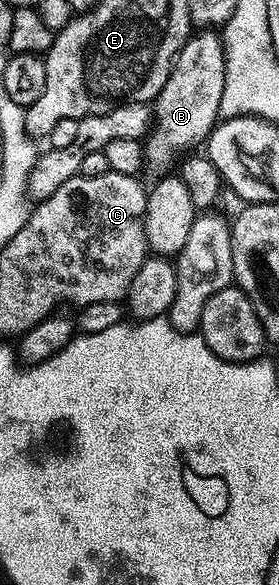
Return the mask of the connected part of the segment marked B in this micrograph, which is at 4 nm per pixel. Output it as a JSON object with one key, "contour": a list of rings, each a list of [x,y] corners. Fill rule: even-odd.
{"contour":[[[205,28],[199,33],[202,34],[194,33],[189,37],[177,53],[177,59],[167,76],[167,84],[163,84],[155,99],[155,125],[147,138],[147,158],[150,163],[161,162],[175,150],[183,150],[196,142],[204,143],[219,121],[219,100],[223,100],[225,83],[225,43],[222,35],[212,29]]]}

